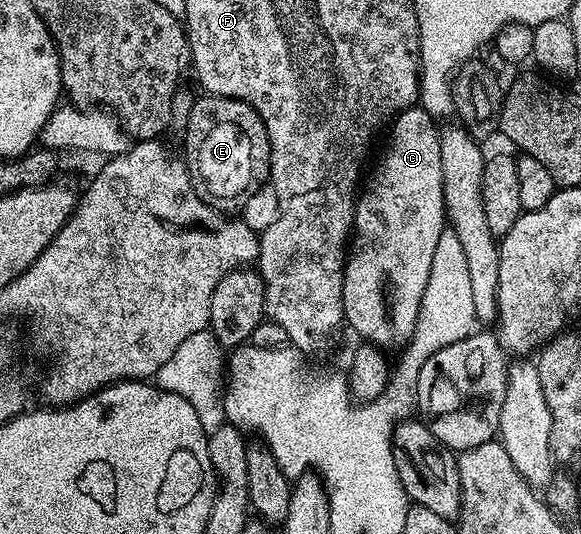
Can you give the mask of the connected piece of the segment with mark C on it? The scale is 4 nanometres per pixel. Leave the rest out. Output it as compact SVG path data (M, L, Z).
M420 106L406 108L398 113L392 121L389 129L390 141L386 144L386 153L378 160L378 165L374 168L374 173L370 176L370 181L365 181L360 195L354 205L354 226L352 229L352 251L346 257L346 266L342 270L342 315L347 325L351 324L360 335L363 341L377 346L383 350L390 348L405 349L414 337L414 323L418 321L420 306L424 298L424 290L428 286L428 278L432 274L432 254L436 254L436 242L440 242L440 234L447 227L446 203L444 202L444 186L442 185L442 167L440 166L440 128L435 117L430 116Z

